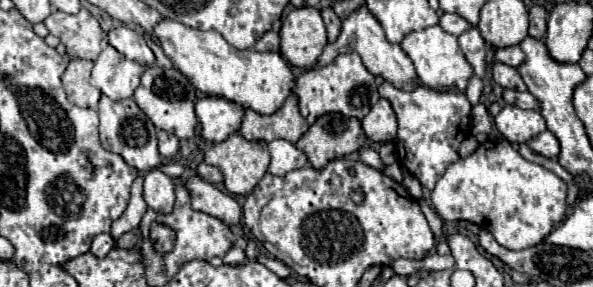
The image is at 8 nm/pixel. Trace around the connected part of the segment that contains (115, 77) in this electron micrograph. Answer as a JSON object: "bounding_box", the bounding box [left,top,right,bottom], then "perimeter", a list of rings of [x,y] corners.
{"bounding_box":[90,46,144,100],"perimeter":[[[106,46],[92,68],[90,84],[100,88],[112,100],[124,100],[134,94],[144,68],[124,58],[116,48]]]}

